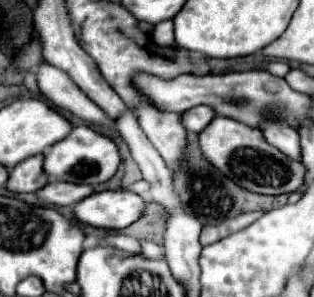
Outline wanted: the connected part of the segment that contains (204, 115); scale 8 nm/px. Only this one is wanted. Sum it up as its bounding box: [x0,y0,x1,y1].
[182,106,216,132]

